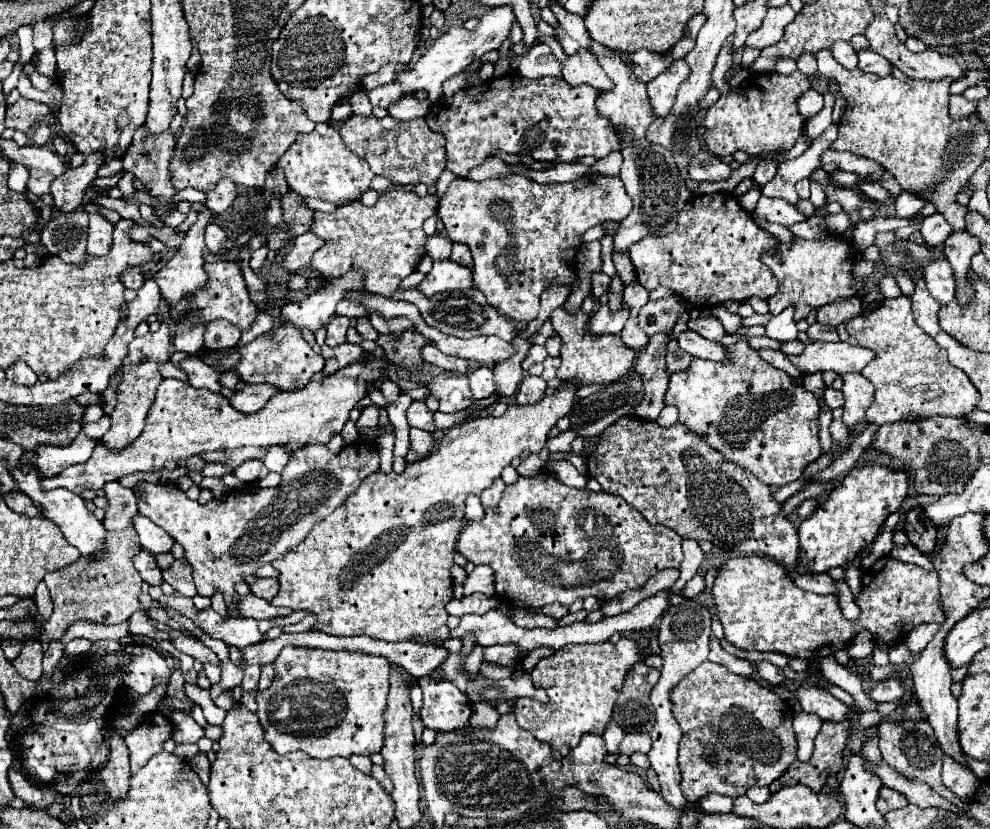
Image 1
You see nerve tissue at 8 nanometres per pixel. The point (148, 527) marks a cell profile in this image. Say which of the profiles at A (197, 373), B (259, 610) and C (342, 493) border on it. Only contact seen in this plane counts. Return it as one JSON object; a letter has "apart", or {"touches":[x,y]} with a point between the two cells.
{"A":"apart","B":"apart","C":{"touches":[158,526]}}

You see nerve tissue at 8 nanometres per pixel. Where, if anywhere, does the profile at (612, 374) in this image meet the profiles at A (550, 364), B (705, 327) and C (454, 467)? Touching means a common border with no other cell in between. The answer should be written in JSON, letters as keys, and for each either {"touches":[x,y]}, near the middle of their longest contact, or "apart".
{"A":{"touches":[558,366]},"B":"apart","C":{"touches":[571,381]}}

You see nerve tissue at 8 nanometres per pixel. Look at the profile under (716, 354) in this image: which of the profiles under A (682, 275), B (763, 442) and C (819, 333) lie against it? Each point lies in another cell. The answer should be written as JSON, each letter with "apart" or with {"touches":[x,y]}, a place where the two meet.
{"A":"apart","B":{"touches":[716,360]},"C":"apart"}

